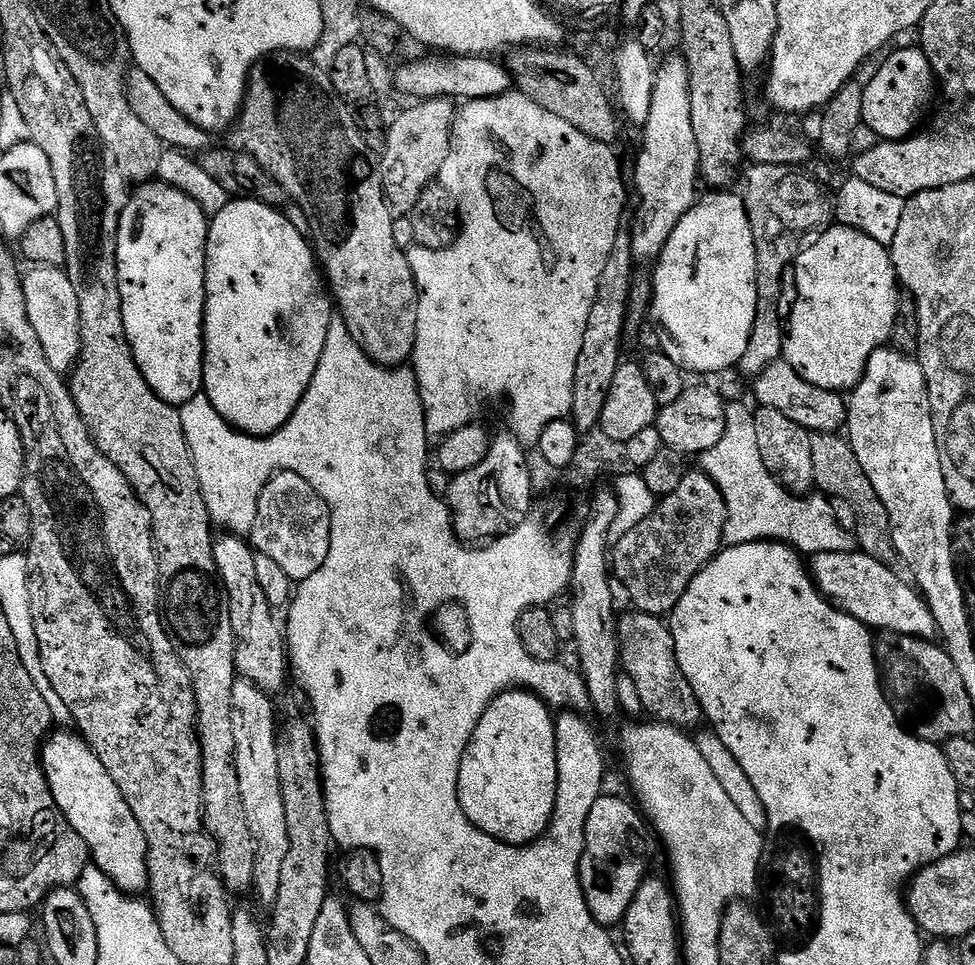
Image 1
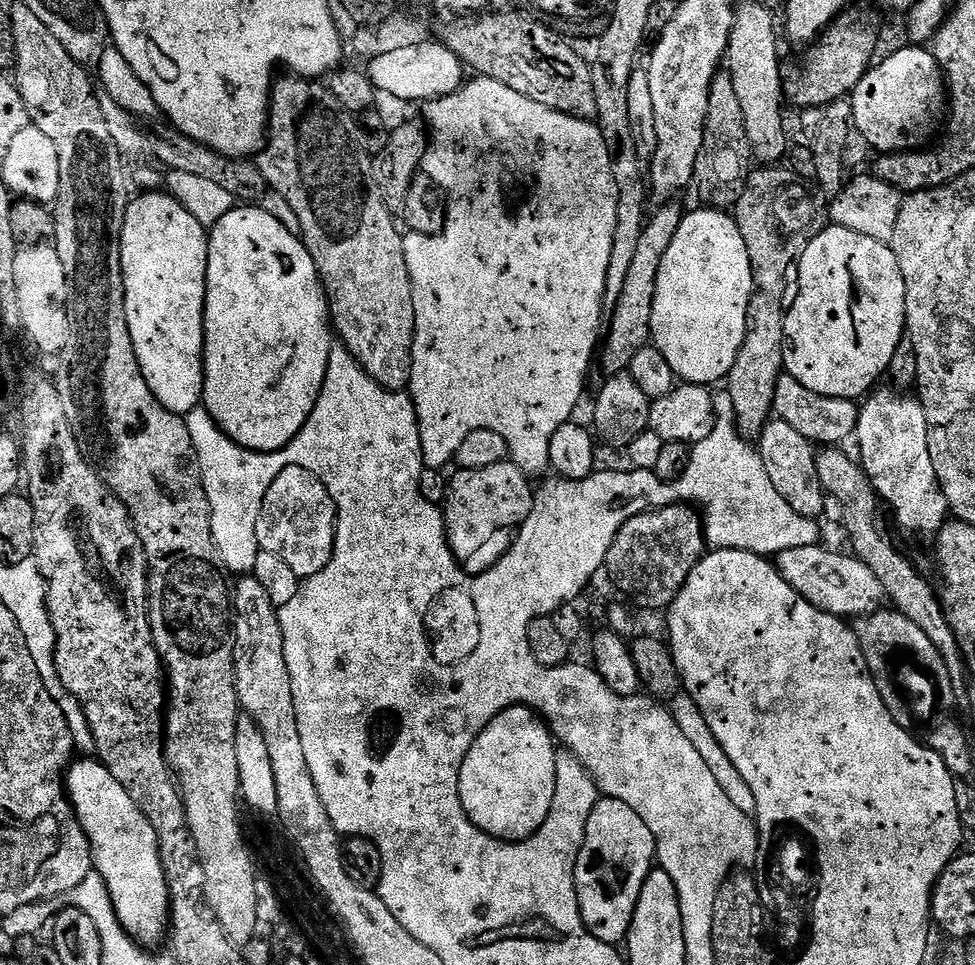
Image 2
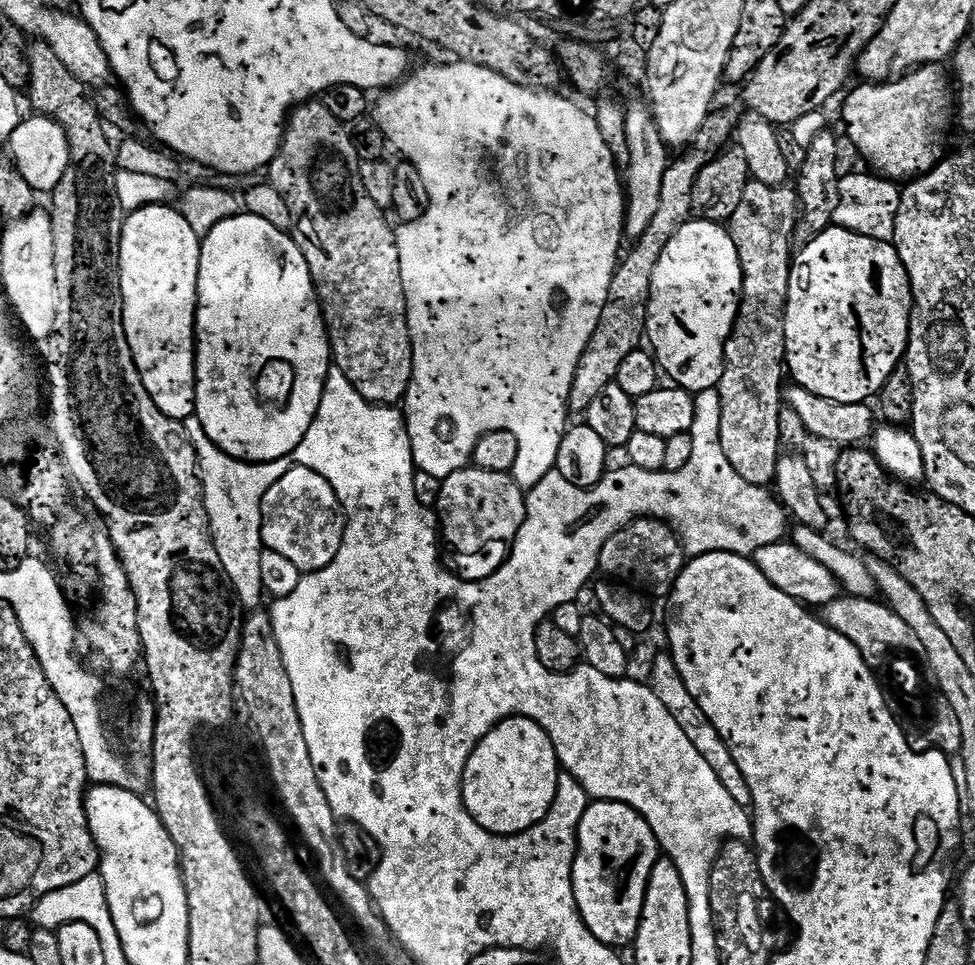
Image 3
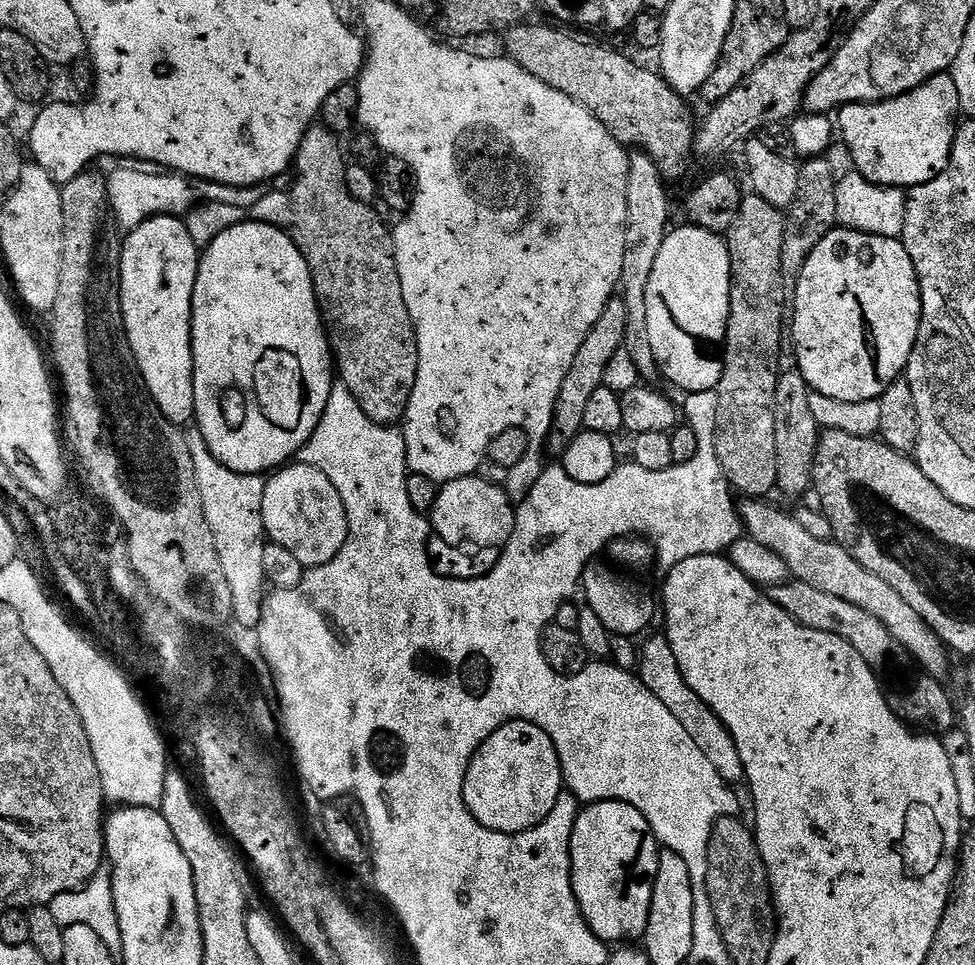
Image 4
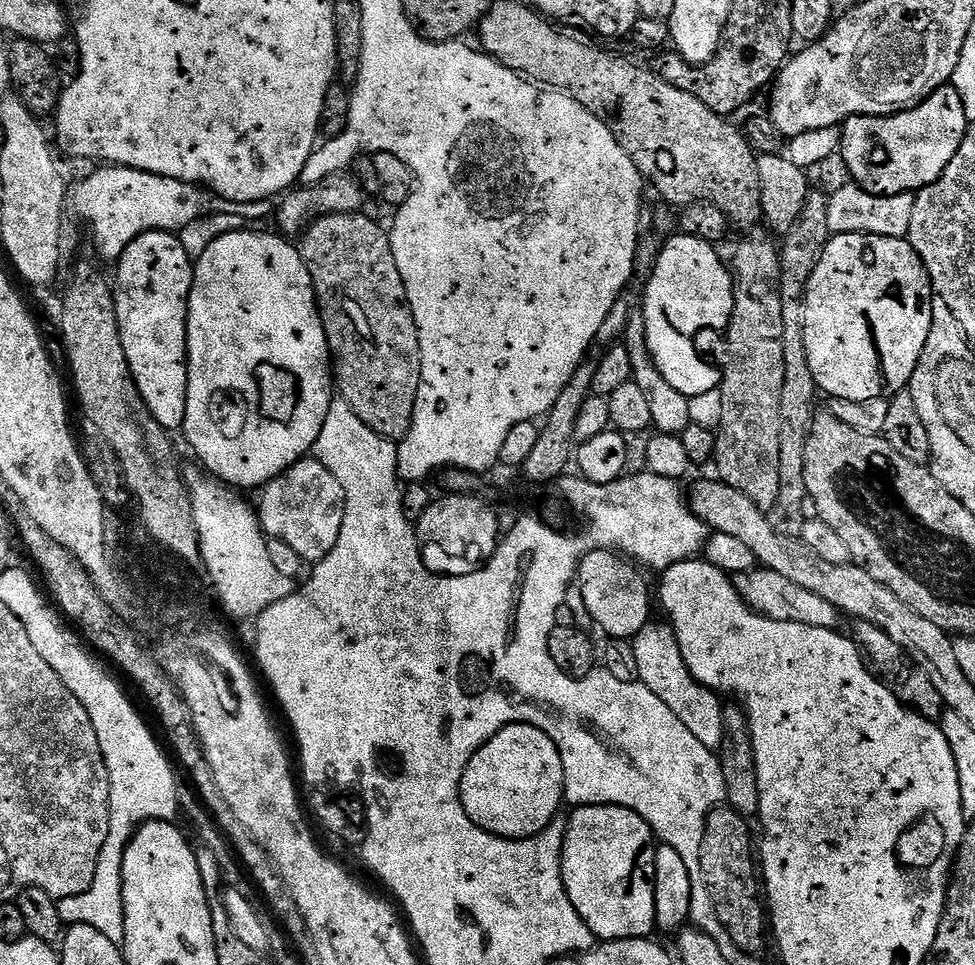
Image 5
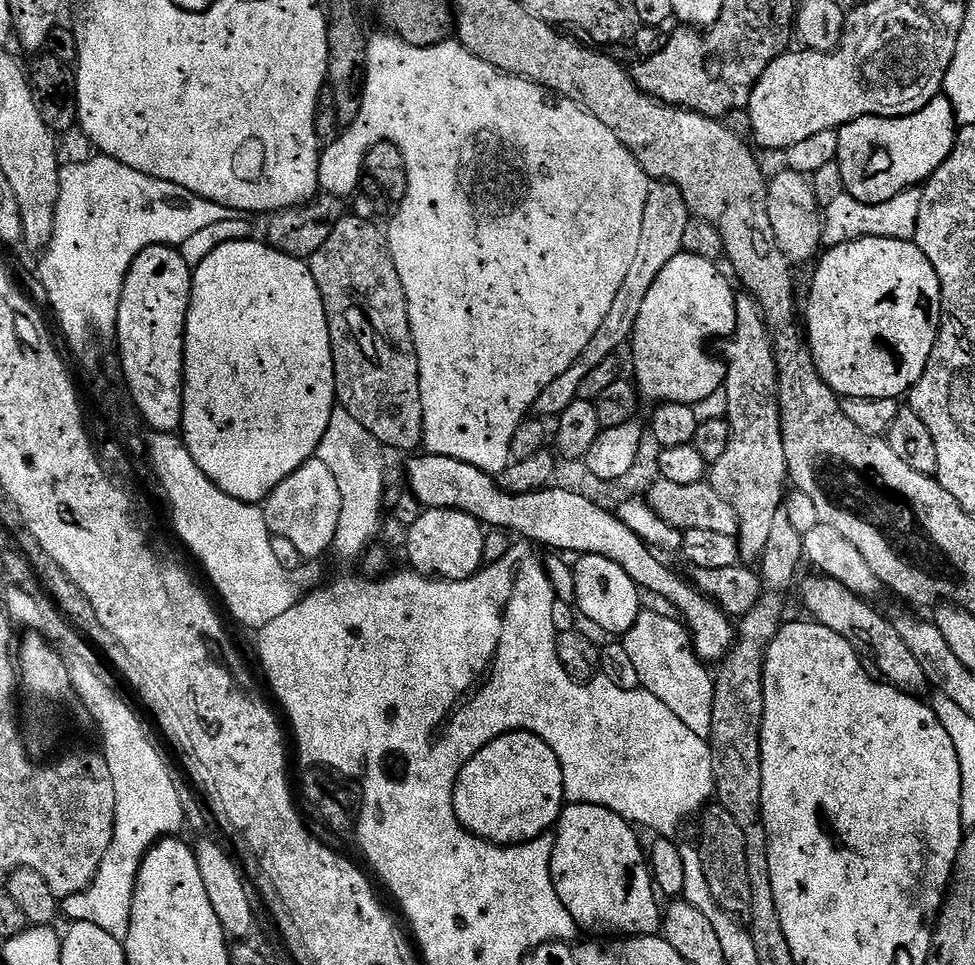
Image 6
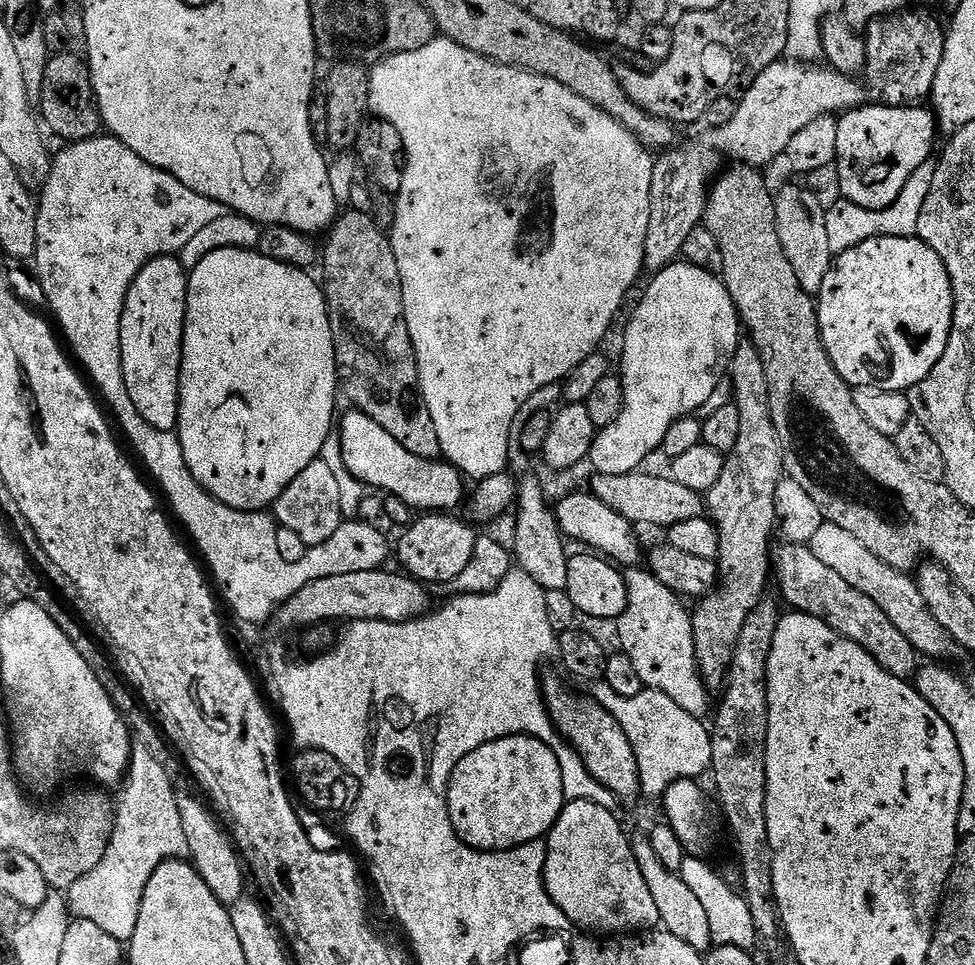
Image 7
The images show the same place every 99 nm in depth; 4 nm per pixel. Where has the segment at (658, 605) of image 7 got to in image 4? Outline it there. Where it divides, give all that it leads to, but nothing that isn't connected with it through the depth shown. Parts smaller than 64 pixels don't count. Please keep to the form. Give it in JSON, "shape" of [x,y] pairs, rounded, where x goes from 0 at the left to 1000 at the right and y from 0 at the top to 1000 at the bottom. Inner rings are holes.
{"shape":[[[684,658],[668,659],[664,660],[666,663],[655,673],[654,704],[656,708],[663,715],[667,715],[667,719],[671,719],[671,723],[675,723],[675,727],[679,727],[679,732],[683,732],[683,736],[687,736],[687,740],[691,740],[691,744],[695,744],[704,761],[712,765],[716,777],[720,777],[720,781],[728,785],[732,798],[736,798],[736,802],[748,815],[762,813],[764,811],[763,795],[761,785],[751,768],[751,762],[747,760],[743,749],[727,736],[724,727],[720,727],[720,723],[716,723],[716,719],[712,719],[712,715],[704,711],[699,703],[699,694],[695,694],[695,682],[691,682],[691,674],[687,669]]]}

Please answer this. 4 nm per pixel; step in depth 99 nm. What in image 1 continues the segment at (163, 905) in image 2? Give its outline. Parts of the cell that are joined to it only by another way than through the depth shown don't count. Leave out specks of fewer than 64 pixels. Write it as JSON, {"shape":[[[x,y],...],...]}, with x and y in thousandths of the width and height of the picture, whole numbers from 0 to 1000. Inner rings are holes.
{"shape":[[[57,756],[50,762],[43,776],[43,791],[49,813],[55,823],[55,831],[59,831],[59,839],[64,839],[72,856],[76,856],[76,860],[80,860],[80,864],[88,873],[93,894],[103,899],[105,906],[112,908],[126,924],[147,925],[152,918],[150,864],[146,864],[146,856],[142,848],[137,848],[137,839],[129,835],[129,827],[125,827],[125,819],[121,819],[117,806],[109,802],[109,794],[101,790],[101,781],[96,781],[94,774],[77,758]]]}

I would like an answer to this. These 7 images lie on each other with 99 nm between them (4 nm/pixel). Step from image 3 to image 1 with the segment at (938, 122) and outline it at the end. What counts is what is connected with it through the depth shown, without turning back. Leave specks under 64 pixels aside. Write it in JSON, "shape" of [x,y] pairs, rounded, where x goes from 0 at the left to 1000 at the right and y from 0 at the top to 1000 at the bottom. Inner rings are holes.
{"shape":[[[943,49],[923,50],[920,54],[914,54],[906,59],[908,62],[904,64],[903,72],[886,87],[885,127],[892,131],[903,145],[929,145],[945,132],[944,123],[952,107],[955,104],[957,107],[958,80],[950,56]]]}

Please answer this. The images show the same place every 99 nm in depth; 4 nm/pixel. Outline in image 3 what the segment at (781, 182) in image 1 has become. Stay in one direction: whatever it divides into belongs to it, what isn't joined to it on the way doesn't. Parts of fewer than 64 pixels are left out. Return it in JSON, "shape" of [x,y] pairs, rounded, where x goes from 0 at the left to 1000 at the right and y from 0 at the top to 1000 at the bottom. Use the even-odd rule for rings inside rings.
{"shape":[[[768,185],[765,201],[761,201],[761,210],[745,229],[747,241],[753,247],[753,255],[757,255],[757,267],[761,272],[763,291],[759,302],[759,324],[755,327],[755,336],[743,360],[743,387],[736,399],[741,412],[738,457],[745,475],[749,475],[749,483],[753,483],[753,487],[757,487],[757,491],[761,491],[765,499],[785,504],[795,498],[796,484],[802,472],[798,437],[802,407],[806,402],[804,318],[808,312],[810,280],[814,268],[812,253],[814,254],[816,230],[819,226],[821,209],[815,194],[803,191],[786,193],[782,189]]]}

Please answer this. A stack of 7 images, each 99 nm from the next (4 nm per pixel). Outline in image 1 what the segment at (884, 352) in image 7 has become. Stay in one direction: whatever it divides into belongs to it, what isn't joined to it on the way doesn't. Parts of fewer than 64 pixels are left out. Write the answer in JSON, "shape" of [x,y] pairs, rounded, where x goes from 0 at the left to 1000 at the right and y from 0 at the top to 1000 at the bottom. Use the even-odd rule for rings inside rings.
{"shape":[[[856,235],[843,241],[816,269],[816,316],[812,328],[806,332],[802,371],[827,396],[866,408],[884,392],[892,367],[914,353],[925,303],[915,275],[915,262],[908,254],[875,236]]]}

